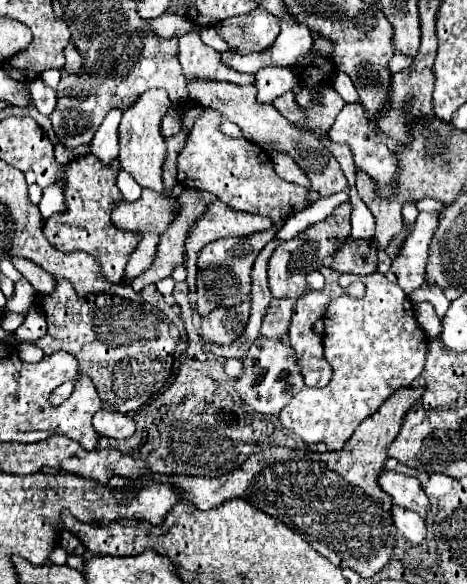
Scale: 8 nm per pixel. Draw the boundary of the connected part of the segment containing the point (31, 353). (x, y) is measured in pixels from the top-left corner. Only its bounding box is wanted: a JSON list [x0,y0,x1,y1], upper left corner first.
[18,344,44,362]

